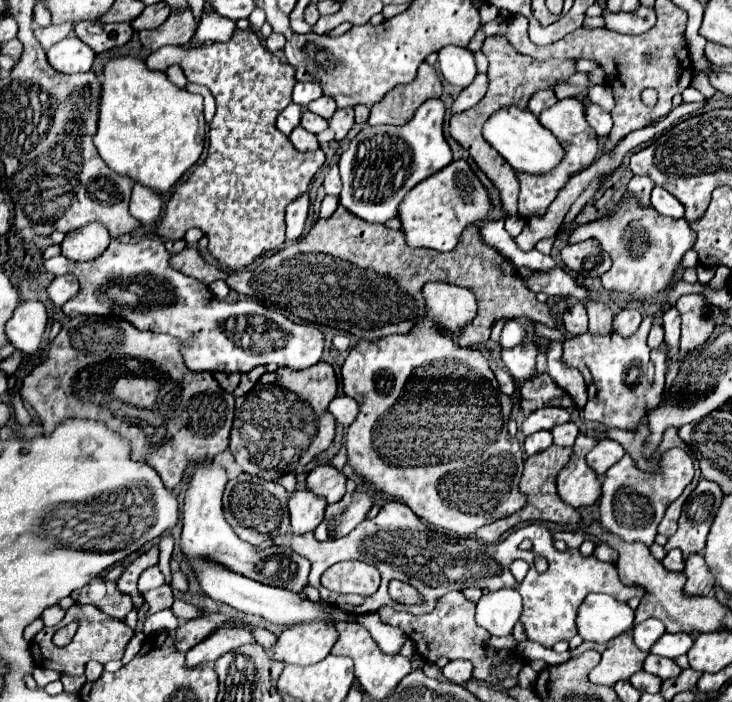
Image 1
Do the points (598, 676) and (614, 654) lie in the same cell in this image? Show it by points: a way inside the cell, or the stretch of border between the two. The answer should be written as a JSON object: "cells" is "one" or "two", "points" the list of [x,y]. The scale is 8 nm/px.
{"cells":"one","points":[[604,664]]}

